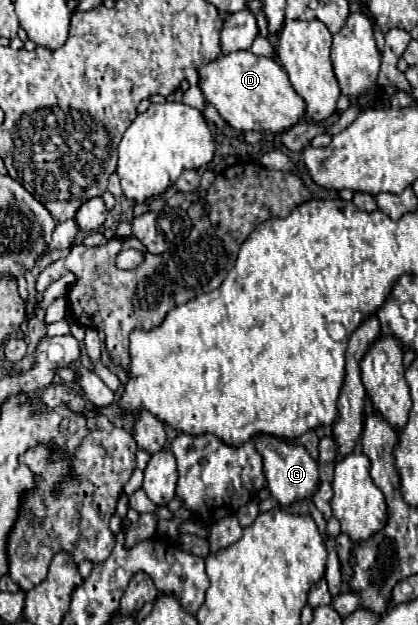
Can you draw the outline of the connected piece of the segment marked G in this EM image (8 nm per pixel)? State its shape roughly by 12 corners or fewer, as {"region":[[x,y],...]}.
{"region":[[255,437],[269,491],[287,509],[313,497],[317,461],[283,439]]}

